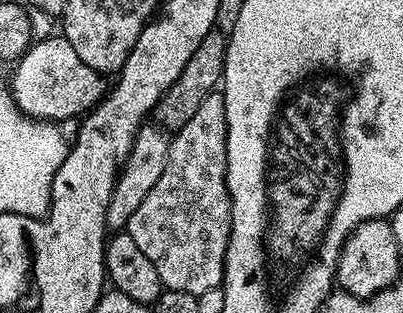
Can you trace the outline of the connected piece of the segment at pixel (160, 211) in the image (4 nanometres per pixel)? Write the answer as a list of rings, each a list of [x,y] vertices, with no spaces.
[[[223,91],[212,92],[198,106],[198,111],[182,130],[171,137],[168,146],[166,170],[162,170],[162,178],[154,182],[154,190],[142,198],[142,206],[130,214],[126,231],[138,250],[154,262],[154,270],[158,270],[158,278],[165,289],[173,292],[188,292],[191,296],[203,297],[203,292],[211,288],[219,289],[224,283],[224,259],[228,249],[228,230],[232,219],[232,201],[228,199],[228,155],[226,154],[226,138],[228,123],[224,109]]]

